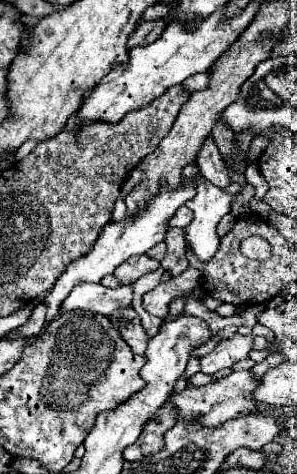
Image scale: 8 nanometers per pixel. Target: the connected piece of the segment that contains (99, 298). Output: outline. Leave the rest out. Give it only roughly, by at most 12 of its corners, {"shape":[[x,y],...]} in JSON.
{"shape":[[80,283],[60,313],[82,309],[110,315],[130,307],[134,285],[116,289]]}

